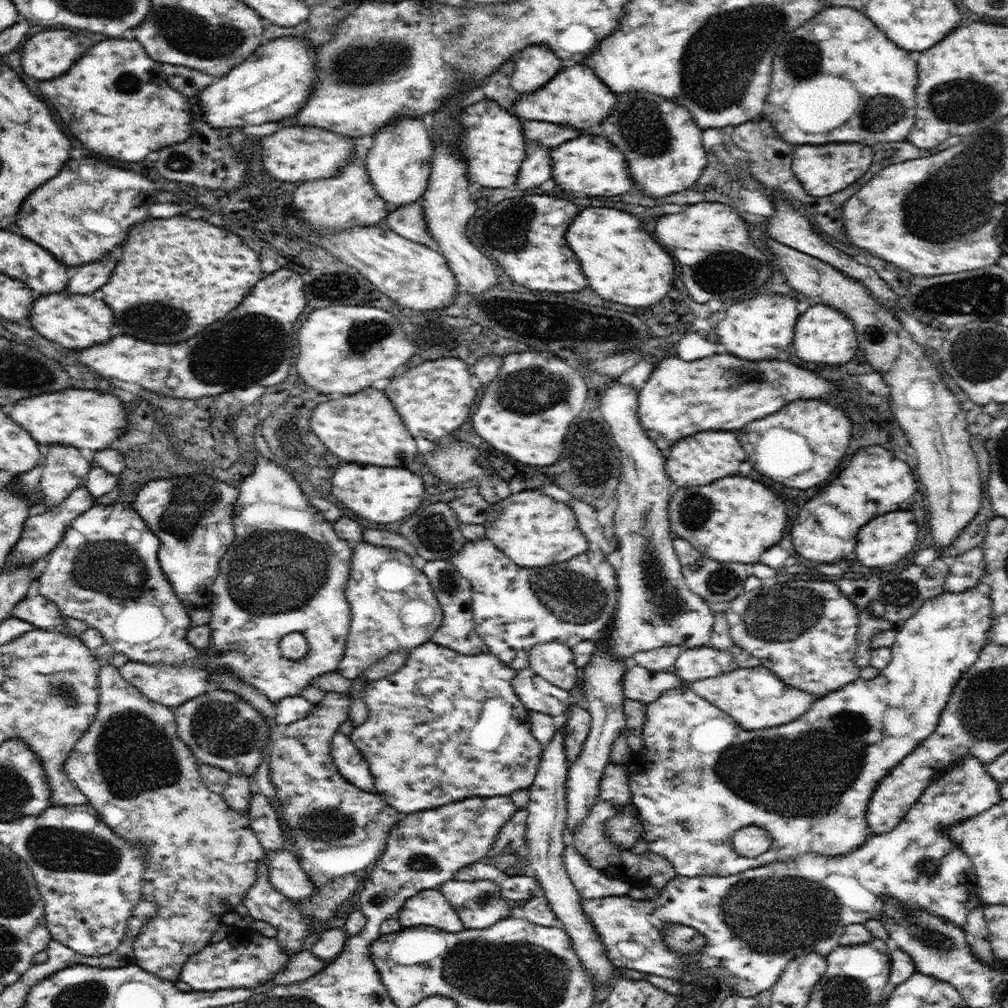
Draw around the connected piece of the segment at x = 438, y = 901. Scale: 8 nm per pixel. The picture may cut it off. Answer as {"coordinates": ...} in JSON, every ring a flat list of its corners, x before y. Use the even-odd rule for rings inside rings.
{"coordinates":[[437,889,420,891,405,900,397,919,404,927,436,927,448,932,464,930,460,915]]}

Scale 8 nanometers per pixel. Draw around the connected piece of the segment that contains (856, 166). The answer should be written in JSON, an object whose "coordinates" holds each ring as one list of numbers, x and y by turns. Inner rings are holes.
{"coordinates":[[804,144,794,149,792,170,800,184,809,196,828,196,834,194,850,184,854,184,872,164,873,150,870,150,866,144,822,144,822,146,812,146,812,144]]}

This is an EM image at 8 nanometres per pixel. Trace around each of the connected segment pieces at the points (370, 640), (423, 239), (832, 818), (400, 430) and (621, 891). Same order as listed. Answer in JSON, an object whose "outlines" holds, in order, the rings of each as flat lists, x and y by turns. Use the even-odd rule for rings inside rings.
{"outlines":[[[363,540,353,546,350,563,351,571,345,594,351,606,351,625,345,652,336,671,347,679,355,680,368,666,375,665,384,656,399,651,409,653,418,648,418,645,430,641,442,622,443,610,426,573,416,568,408,554,396,548,372,546]],[[418,198,412,204,395,208,393,211,390,210,384,220,384,224,396,234,402,236,402,238,413,240,418,244,423,244,438,251,438,245,428,232,428,227,424,220,424,205,425,202]],[[982,583,966,592,960,592,960,594,950,594,950,592,944,592,939,596,934,596,934,598,926,600,924,604,912,615,906,622,902,625,902,628,897,629,897,635,895,638,895,643,891,646,892,660,886,668,879,671,878,676,875,676,872,680,862,680,860,678,856,679,854,682,845,684,842,688,838,688,834,692,829,692,826,696,822,698,816,697,814,702,810,705,810,708,802,715,800,718,793,720,792,722,781,724,777,727,768,727,761,728,760,730,746,730,742,728,735,720,727,715,726,712,720,710,720,707,717,707,715,704,712,704,710,701,698,696,689,686,685,683,683,686,676,688,671,688,662,693,654,702,650,703,646,707,646,718,645,723,642,725,641,733,642,740,644,741,643,751,639,752,629,752,629,757,627,761,627,775,628,775,628,784,632,793,632,803,639,812,639,819,641,820,641,825,643,828,643,838,647,840,648,850,655,852,656,855,666,857,674,867,674,870,678,875,684,875,687,877,695,877,702,875,710,876,730,876,738,874,739,872,744,872,749,868,758,868,759,866,764,866,765,864,770,864,771,862,776,862,777,860,788,860,789,858,796,858,797,856,802,856,807,852,817,852,822,856,838,856,844,855,864,846,864,843,874,834,873,830,869,827,866,813,867,806,872,798,874,789,879,785,879,782,889,774,889,772,902,760,905,759,910,752,914,750,925,738,928,738,930,734,935,731,938,721,940,720,941,712,943,708,946,708,948,704,950,695,953,693,954,686,959,681,959,678,972,666,976,663,976,660,979,658,979,655,982,652,982,647,986,644,986,639,988,632,990,630,991,624,993,624,993,602,990,598,990,586,986,586],[755,825,763,826,769,833,772,839,771,847,762,854,759,854,757,857,748,859,745,856,740,856,733,847,732,838,736,830,740,830,746,826]],[[364,388,352,396,320,404,312,412,310,428,314,428,316,436,330,448,330,452,346,462,408,468,418,454,416,442,406,430,402,418,396,414,392,402,376,388]],[[566,843,563,861,567,875,571,878,582,900,624,896,631,891,631,886,627,882,609,877,590,866,572,843]]]}

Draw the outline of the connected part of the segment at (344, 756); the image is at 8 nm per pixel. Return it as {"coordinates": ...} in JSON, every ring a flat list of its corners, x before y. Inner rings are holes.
{"coordinates":[[339,731,334,735,331,742,331,755,339,773,348,782,355,784,362,791,377,794,369,764,348,735]]}

